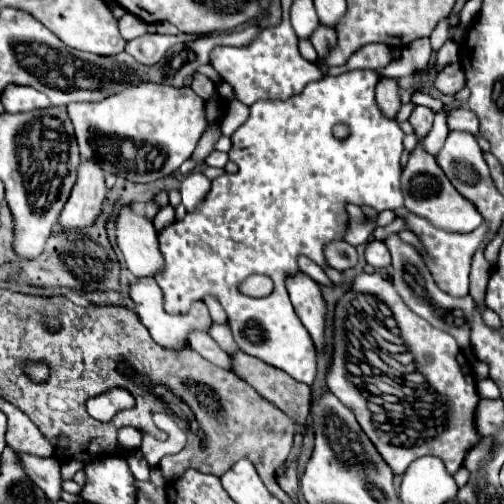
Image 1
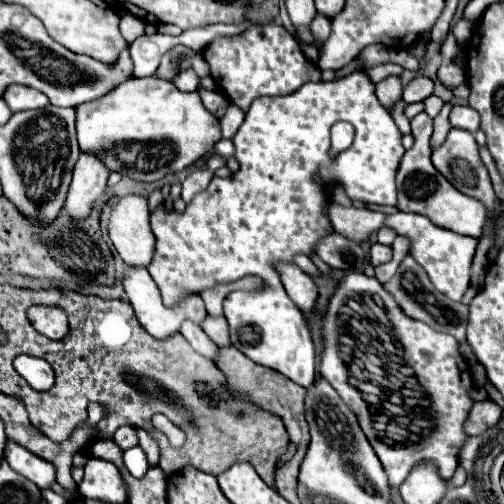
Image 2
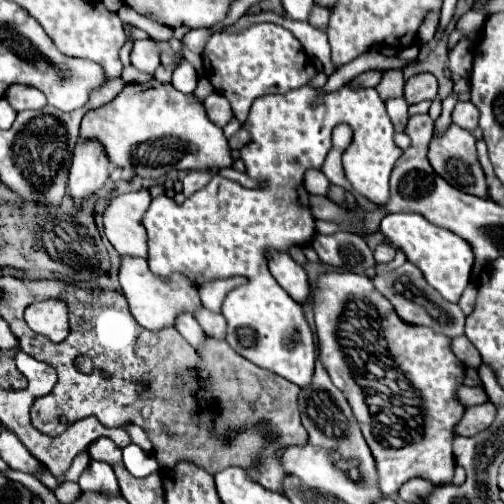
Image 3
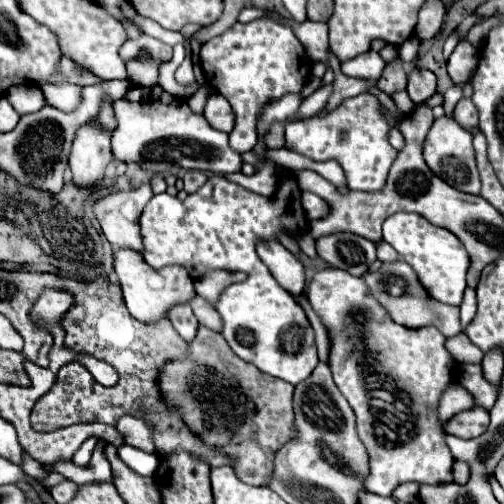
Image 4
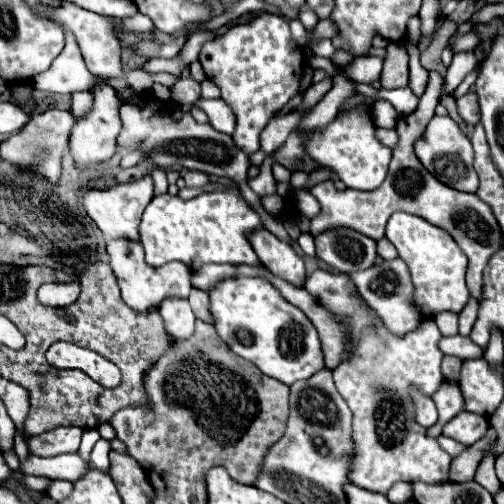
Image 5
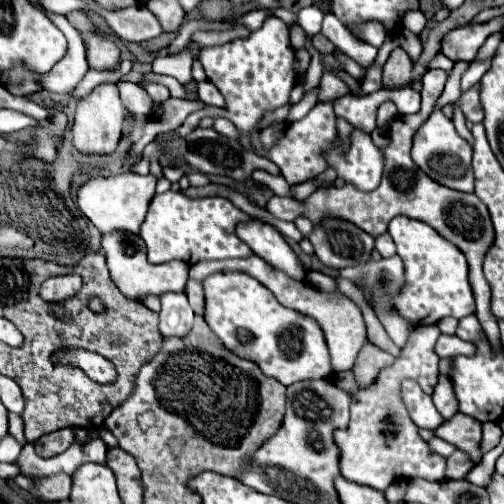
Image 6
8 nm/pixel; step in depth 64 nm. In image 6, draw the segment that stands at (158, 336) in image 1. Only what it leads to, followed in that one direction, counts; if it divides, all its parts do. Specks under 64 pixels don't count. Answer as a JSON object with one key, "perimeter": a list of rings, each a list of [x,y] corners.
{"perimeter":[[[112,232],[102,236],[102,248],[106,252],[110,276],[126,298],[134,302],[142,302],[148,296],[162,296],[164,292],[184,292],[188,282],[188,264],[182,260],[172,260],[158,266],[150,264],[146,260],[144,240],[140,236],[126,234],[126,232]]]}

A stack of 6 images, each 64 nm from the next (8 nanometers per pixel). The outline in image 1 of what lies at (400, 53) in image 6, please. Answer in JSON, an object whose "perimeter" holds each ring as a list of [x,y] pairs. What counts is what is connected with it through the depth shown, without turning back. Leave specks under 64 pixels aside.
{"perimeter":[[[382,78],[376,86],[376,104],[384,112],[386,118],[394,118],[400,110],[400,96],[398,96],[398,84],[392,78]]]}

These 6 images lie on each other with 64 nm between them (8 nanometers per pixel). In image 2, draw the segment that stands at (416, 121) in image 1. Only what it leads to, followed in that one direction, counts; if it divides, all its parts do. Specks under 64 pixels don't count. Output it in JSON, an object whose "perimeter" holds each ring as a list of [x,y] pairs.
{"perimeter":[[[426,112],[416,114],[412,120],[412,136],[414,136],[414,146],[410,150],[406,150],[402,162],[400,162],[400,170],[396,176],[396,186],[398,186],[398,208],[402,212],[416,212],[422,214],[426,218],[430,218],[436,226],[452,230],[456,234],[464,234],[464,236],[482,236],[482,228],[486,222],[486,208],[482,206],[482,202],[464,196],[462,192],[458,192],[432,164],[430,156],[430,136],[432,136],[432,118]]]}

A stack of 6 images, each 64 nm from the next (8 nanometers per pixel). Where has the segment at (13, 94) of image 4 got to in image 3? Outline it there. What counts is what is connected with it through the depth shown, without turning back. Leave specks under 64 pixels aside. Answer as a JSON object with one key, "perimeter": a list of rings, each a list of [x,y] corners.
{"perimeter":[[[12,84],[12,88],[8,88],[4,98],[16,112],[40,110],[46,106],[46,96],[40,90],[32,86],[24,86],[24,84]]]}

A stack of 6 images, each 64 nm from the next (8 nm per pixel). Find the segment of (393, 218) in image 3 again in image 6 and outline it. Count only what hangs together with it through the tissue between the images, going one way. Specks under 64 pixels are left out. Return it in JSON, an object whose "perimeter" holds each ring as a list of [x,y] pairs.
{"perimeter":[[[396,216],[391,220],[388,234],[394,238],[398,256],[404,260],[406,270],[406,286],[394,298],[398,314],[418,326],[436,324],[444,316],[464,318],[474,312],[476,306],[468,284],[468,262],[454,244],[444,240],[432,226],[408,216]]]}

